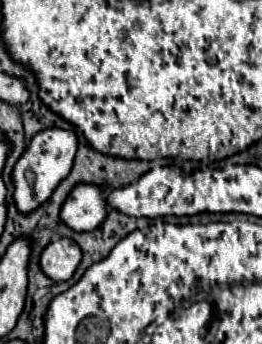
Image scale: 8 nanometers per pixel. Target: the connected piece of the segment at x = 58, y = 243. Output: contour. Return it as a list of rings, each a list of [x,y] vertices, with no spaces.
[[[60,238],[50,242],[40,254],[40,268],[42,272],[54,280],[70,280],[82,260],[82,250],[70,238]]]

